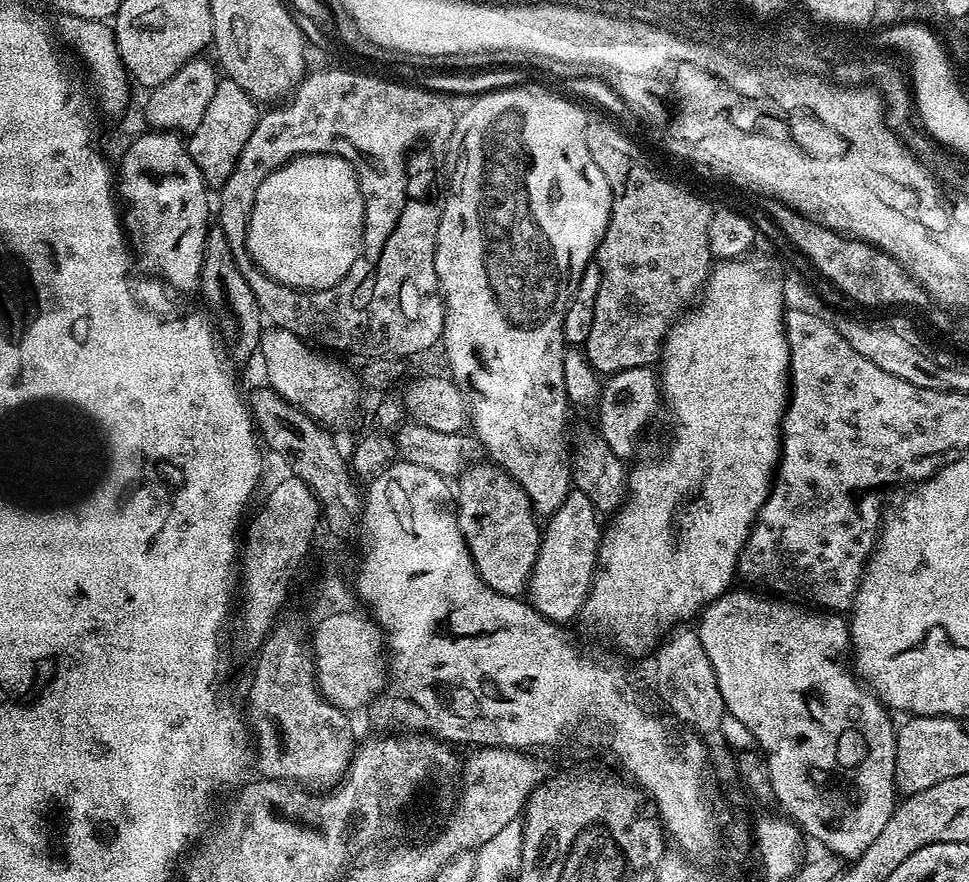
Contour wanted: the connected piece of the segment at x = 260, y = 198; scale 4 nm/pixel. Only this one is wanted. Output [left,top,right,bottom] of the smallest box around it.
[245,151,366,292]

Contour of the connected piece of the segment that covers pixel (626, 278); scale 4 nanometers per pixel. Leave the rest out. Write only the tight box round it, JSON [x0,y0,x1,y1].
[586,172,714,374]

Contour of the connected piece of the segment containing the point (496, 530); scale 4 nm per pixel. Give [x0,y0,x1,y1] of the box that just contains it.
[454,463,542,597]

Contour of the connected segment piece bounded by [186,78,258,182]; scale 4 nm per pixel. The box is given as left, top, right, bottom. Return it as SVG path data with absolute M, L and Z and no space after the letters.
M224 78L217 83L216 93L214 98L210 98L210 106L206 106L202 122L191 133L192 140L190 136L186 144L200 171L203 172L205 181L223 182L231 174L236 164L236 157L246 146L247 139L257 124L256 108L258 108L257 101L253 100L235 80Z

